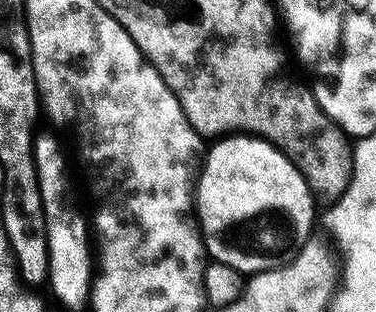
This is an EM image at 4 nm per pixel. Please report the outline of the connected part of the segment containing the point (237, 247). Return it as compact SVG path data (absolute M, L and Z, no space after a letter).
M239 134L225 136L208 147L195 183L195 217L205 240L206 255L219 264L227 264L239 273L275 269L287 265L308 242L313 230L315 195L297 171L270 142L263 138Z

